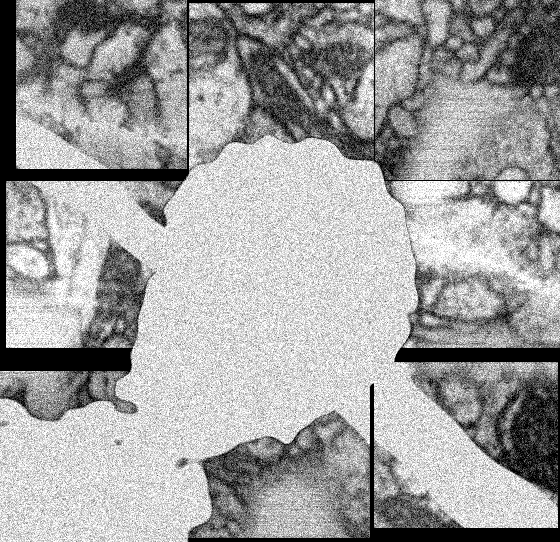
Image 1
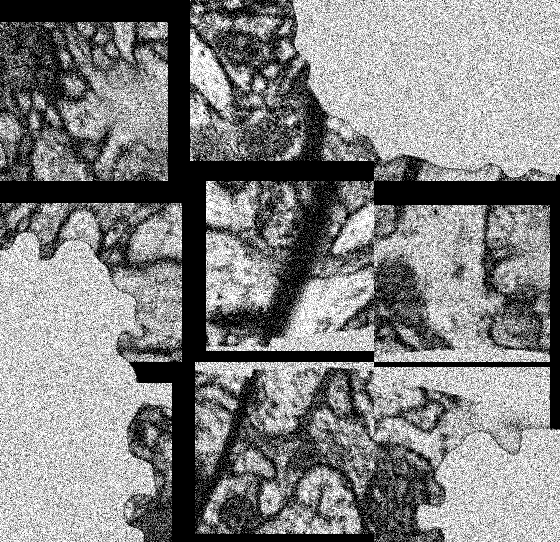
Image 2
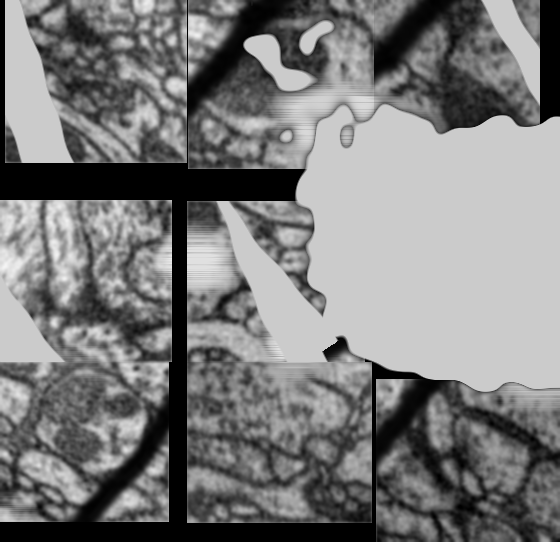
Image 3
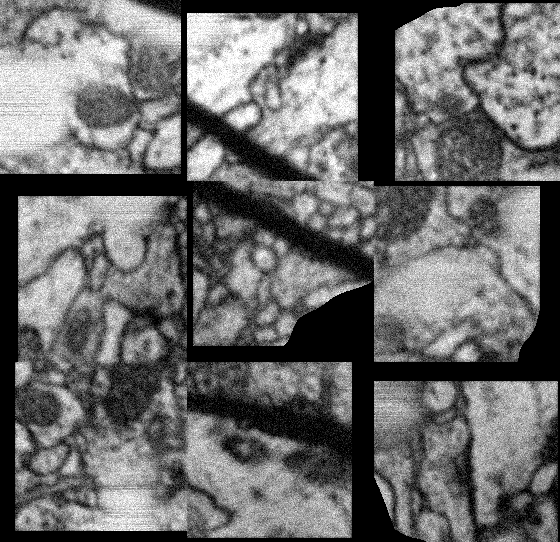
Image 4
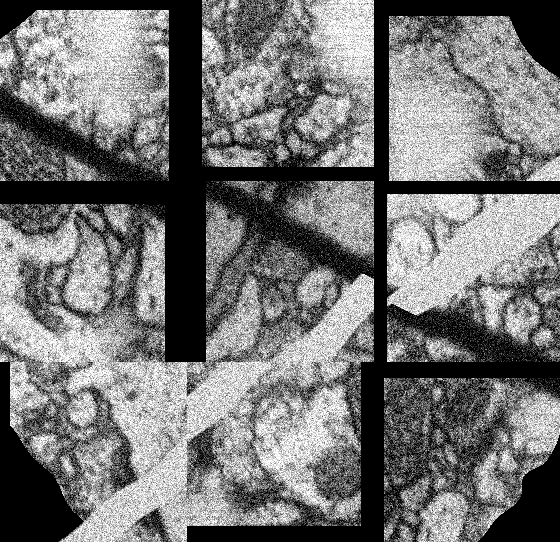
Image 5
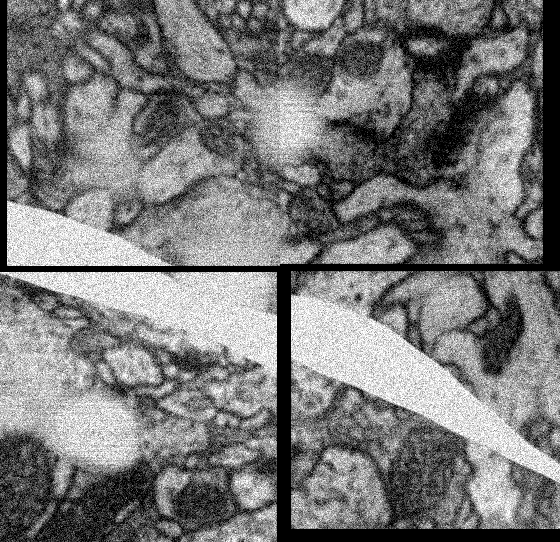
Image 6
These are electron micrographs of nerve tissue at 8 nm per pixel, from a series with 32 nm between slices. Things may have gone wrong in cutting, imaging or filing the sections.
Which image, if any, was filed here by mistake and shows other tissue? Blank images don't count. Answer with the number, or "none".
3

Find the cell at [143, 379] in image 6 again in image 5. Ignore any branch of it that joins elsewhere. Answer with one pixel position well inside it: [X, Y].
[328, 114]

